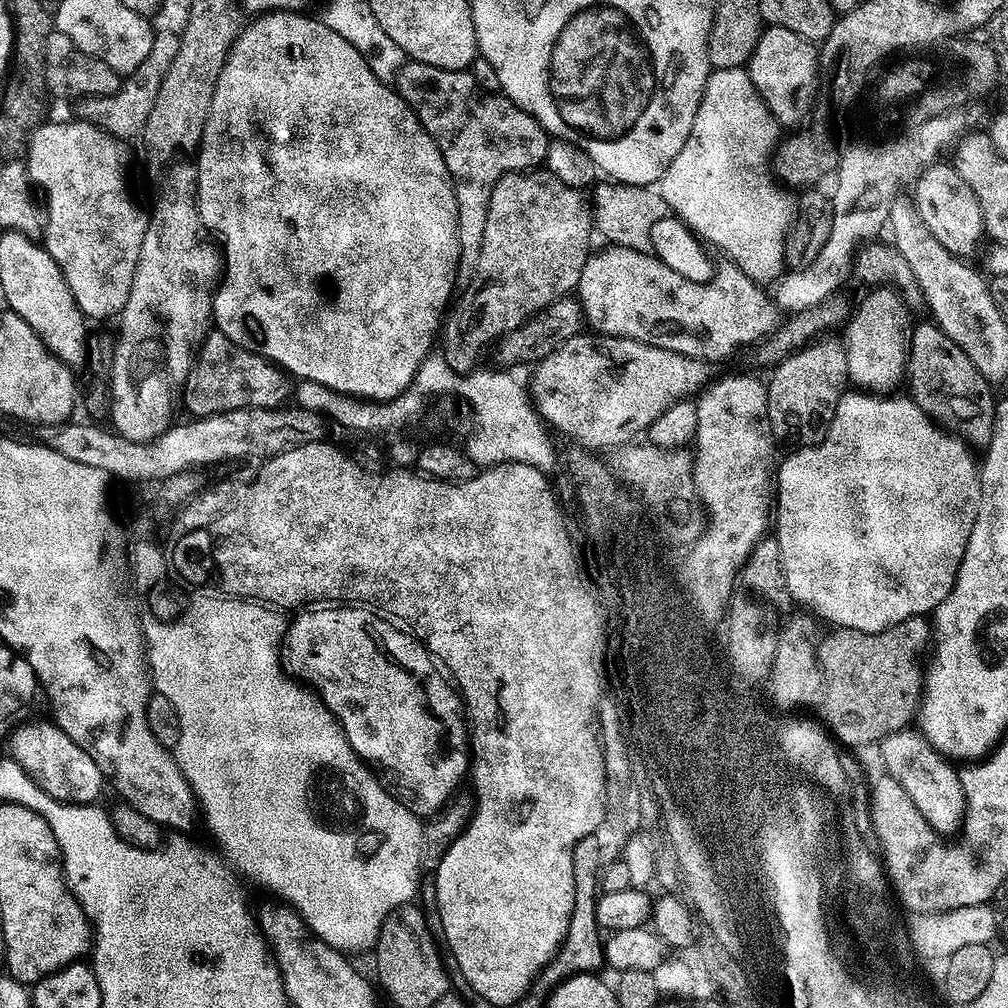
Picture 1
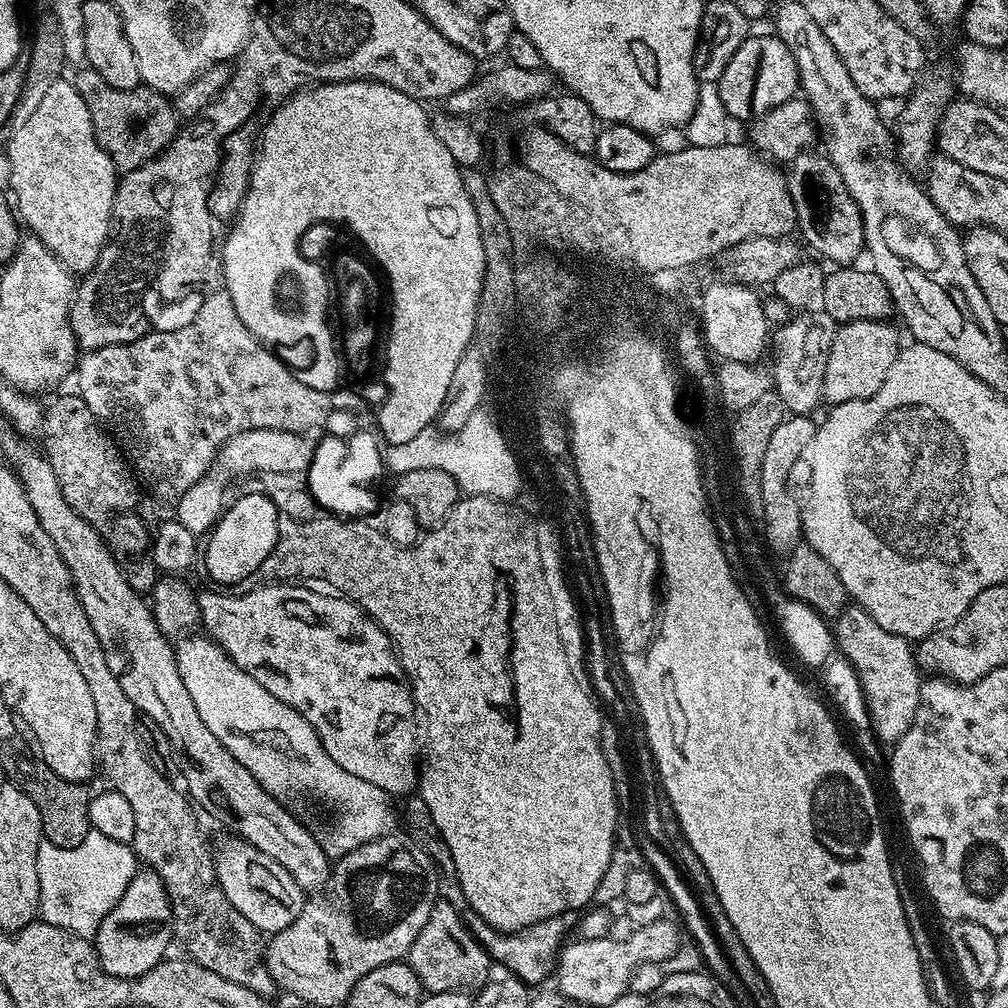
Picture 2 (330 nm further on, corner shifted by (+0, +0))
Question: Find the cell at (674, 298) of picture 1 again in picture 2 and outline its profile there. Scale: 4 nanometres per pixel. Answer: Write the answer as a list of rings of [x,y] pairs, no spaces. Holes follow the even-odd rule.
[[[823,310],[817,311],[816,324],[808,314],[793,316],[796,317],[786,321],[777,332],[775,329],[770,336],[772,383],[789,413],[807,416],[822,404],[828,347],[832,345],[838,325]]]

